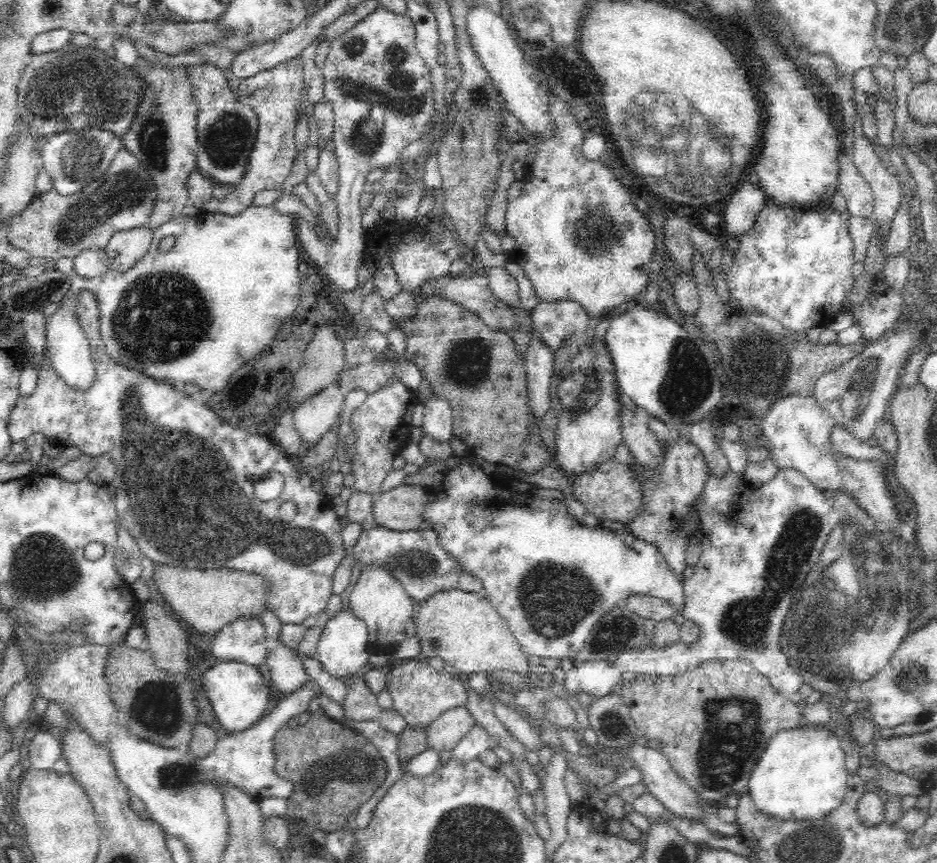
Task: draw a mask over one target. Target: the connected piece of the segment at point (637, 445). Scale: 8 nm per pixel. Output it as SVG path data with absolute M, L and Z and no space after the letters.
M624 404L620 406L620 420L622 420L622 432L624 432L624 442L630 450L630 454L646 468L658 468L660 462L664 462L664 450L660 440L656 440L656 434L648 430L646 424L640 424L634 418L634 412L626 408Z

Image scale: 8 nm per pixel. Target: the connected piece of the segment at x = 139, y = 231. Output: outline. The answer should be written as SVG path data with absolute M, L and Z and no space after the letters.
M144 226L144 228L134 228L128 232L118 232L110 238L106 246L106 256L108 256L108 266L112 272L128 272L146 256L152 244L154 230Z

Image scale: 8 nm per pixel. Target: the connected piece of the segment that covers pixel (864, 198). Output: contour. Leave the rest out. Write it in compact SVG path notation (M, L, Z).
M840 152L838 164L840 164L838 190L846 198L848 214L852 218L856 218L856 216L870 218L874 214L874 194L872 194L872 188L868 186L868 182L858 172L858 168L854 166L852 158L846 152Z

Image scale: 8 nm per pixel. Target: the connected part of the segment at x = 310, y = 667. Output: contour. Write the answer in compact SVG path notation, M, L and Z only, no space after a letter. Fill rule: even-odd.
M284 624L282 626L282 644L296 650L296 656L298 660L304 664L304 670L306 674L312 678L312 682L318 684L320 692L330 696L334 702L338 702L340 706L344 706L344 700L346 700L346 692L348 692L348 680L342 680L342 678L334 678L330 676L320 662L308 662L306 656L302 656L298 652L300 648L300 642L304 638L304 632L306 632L306 624Z

